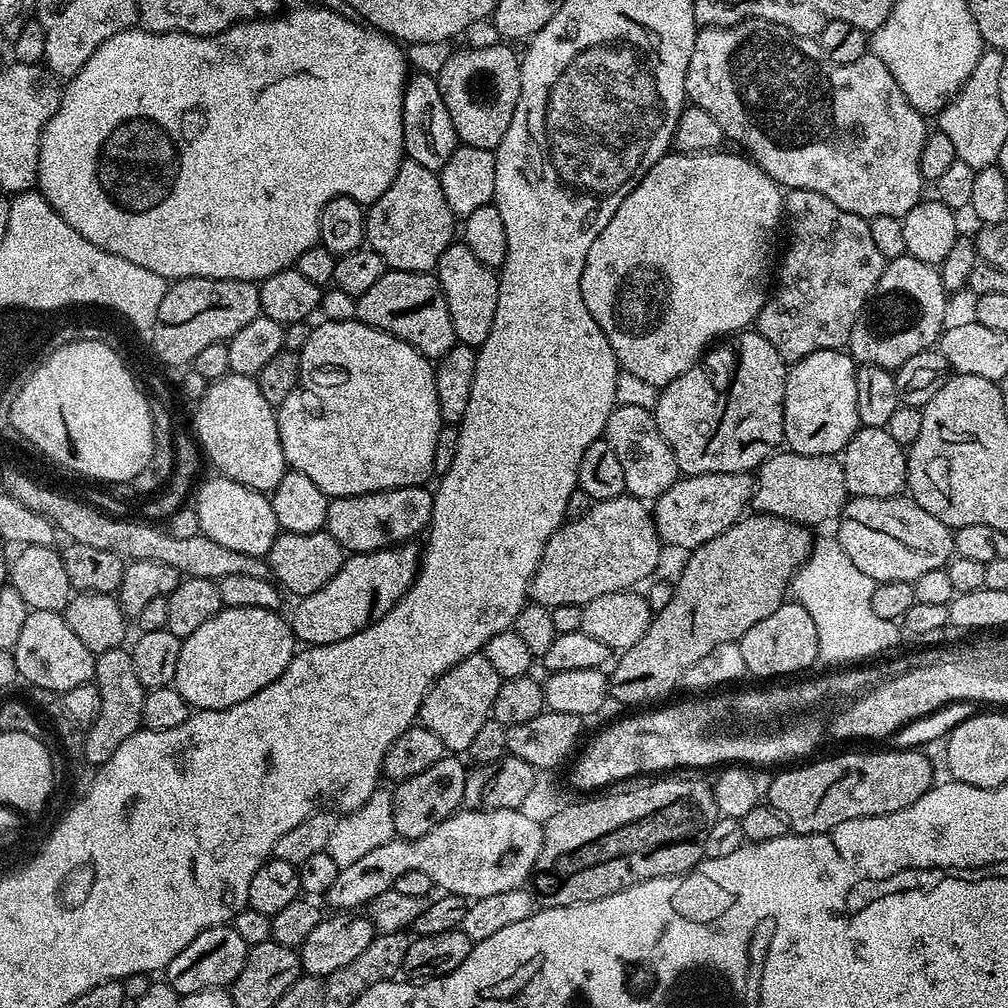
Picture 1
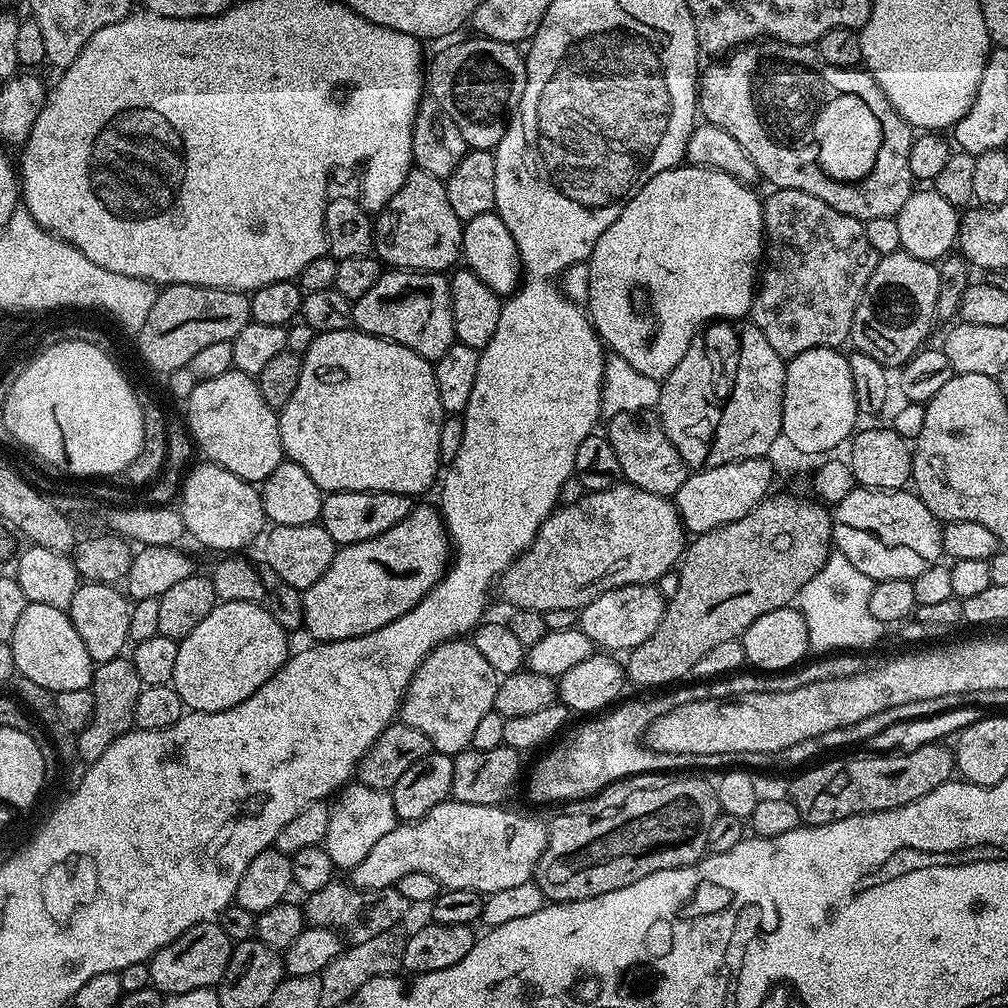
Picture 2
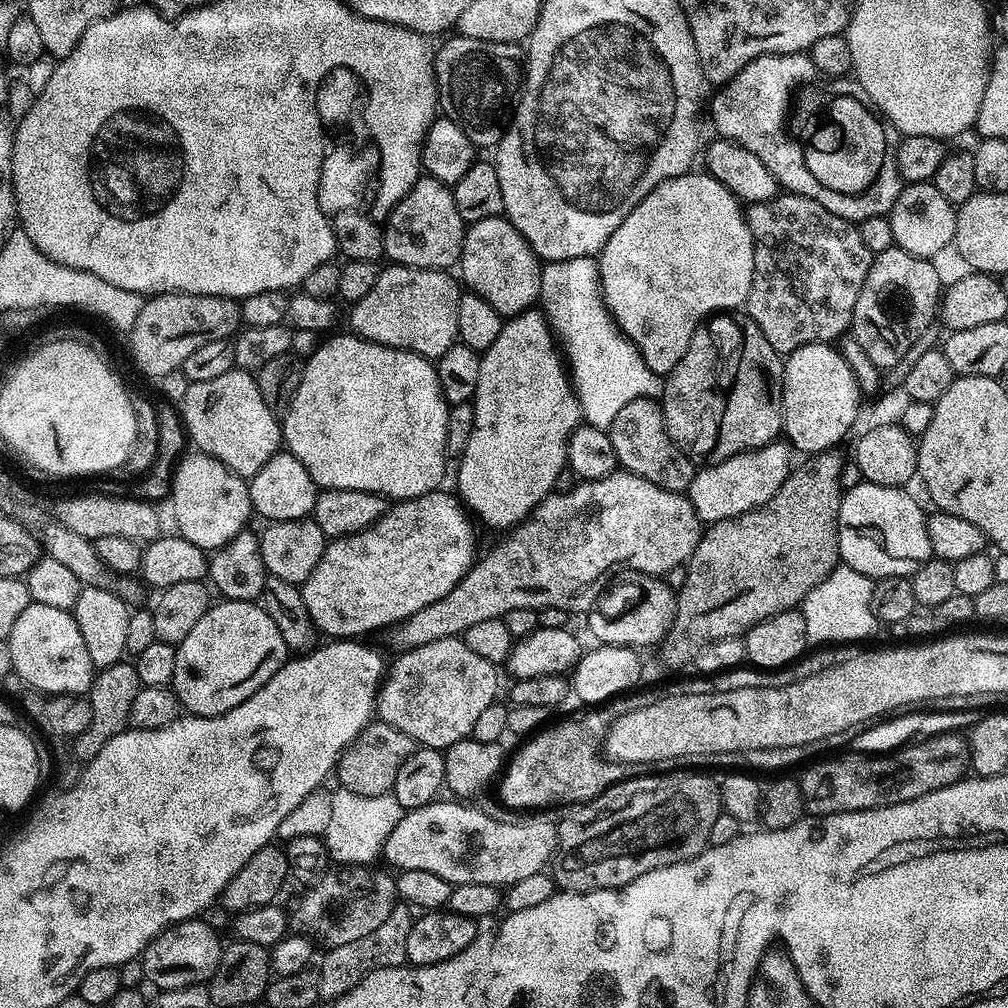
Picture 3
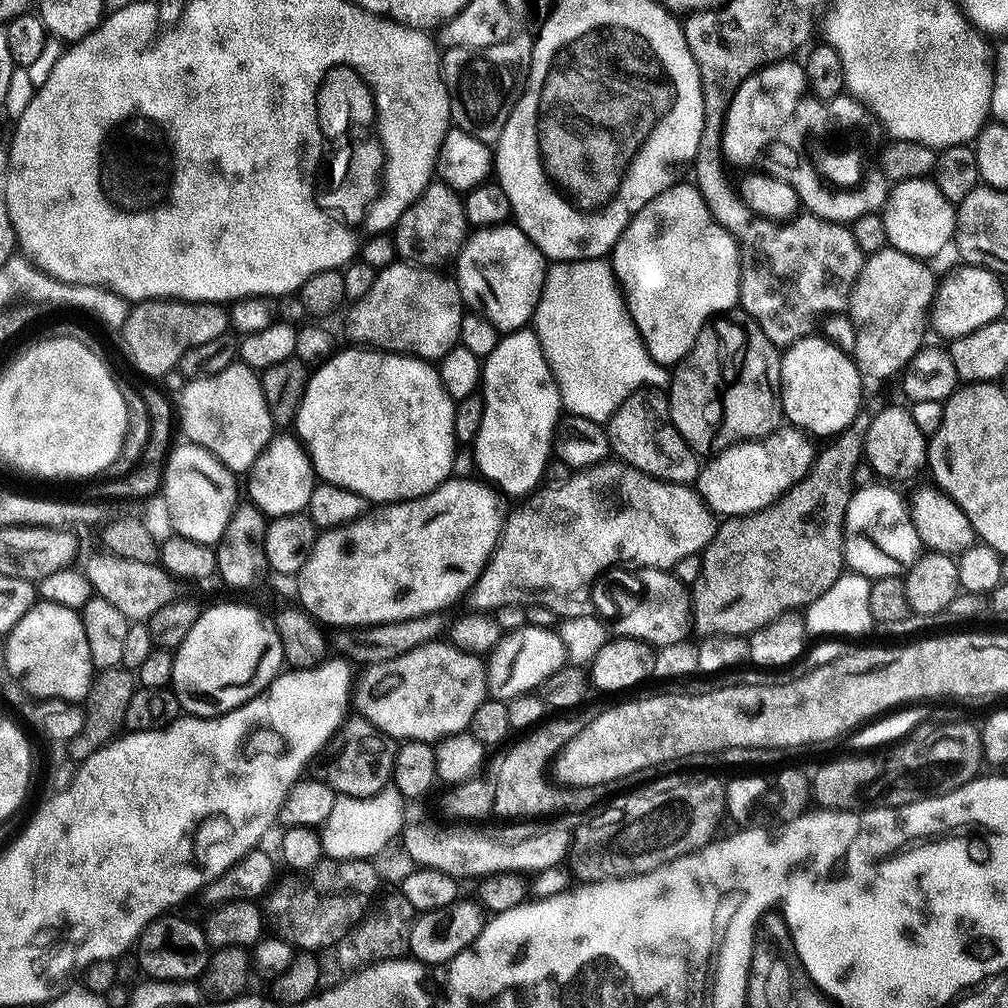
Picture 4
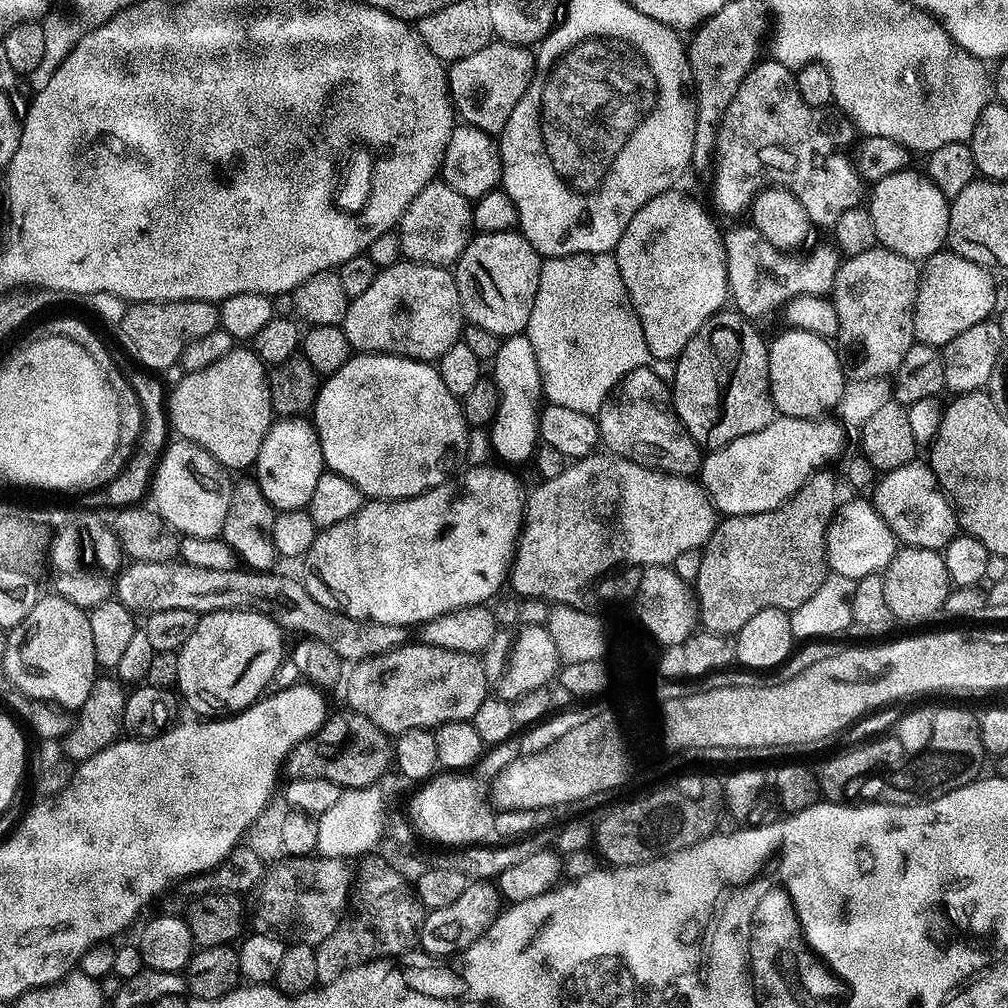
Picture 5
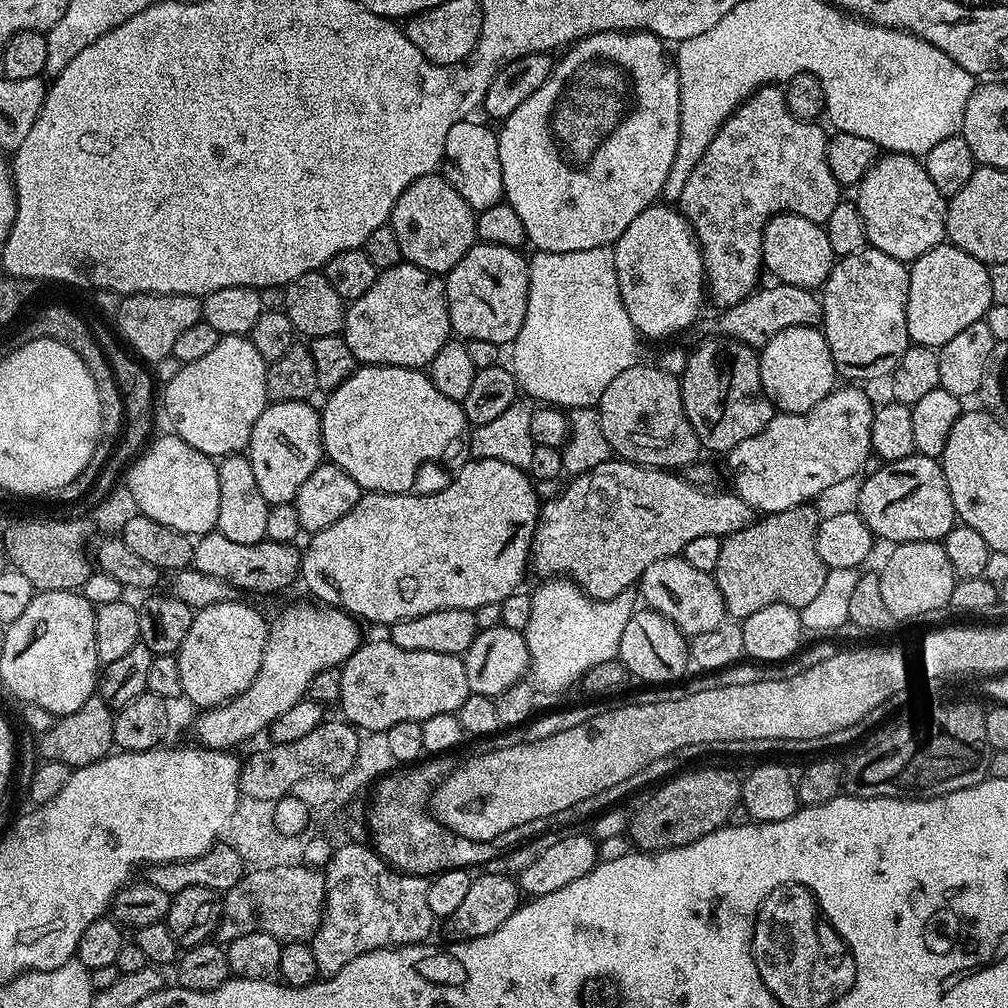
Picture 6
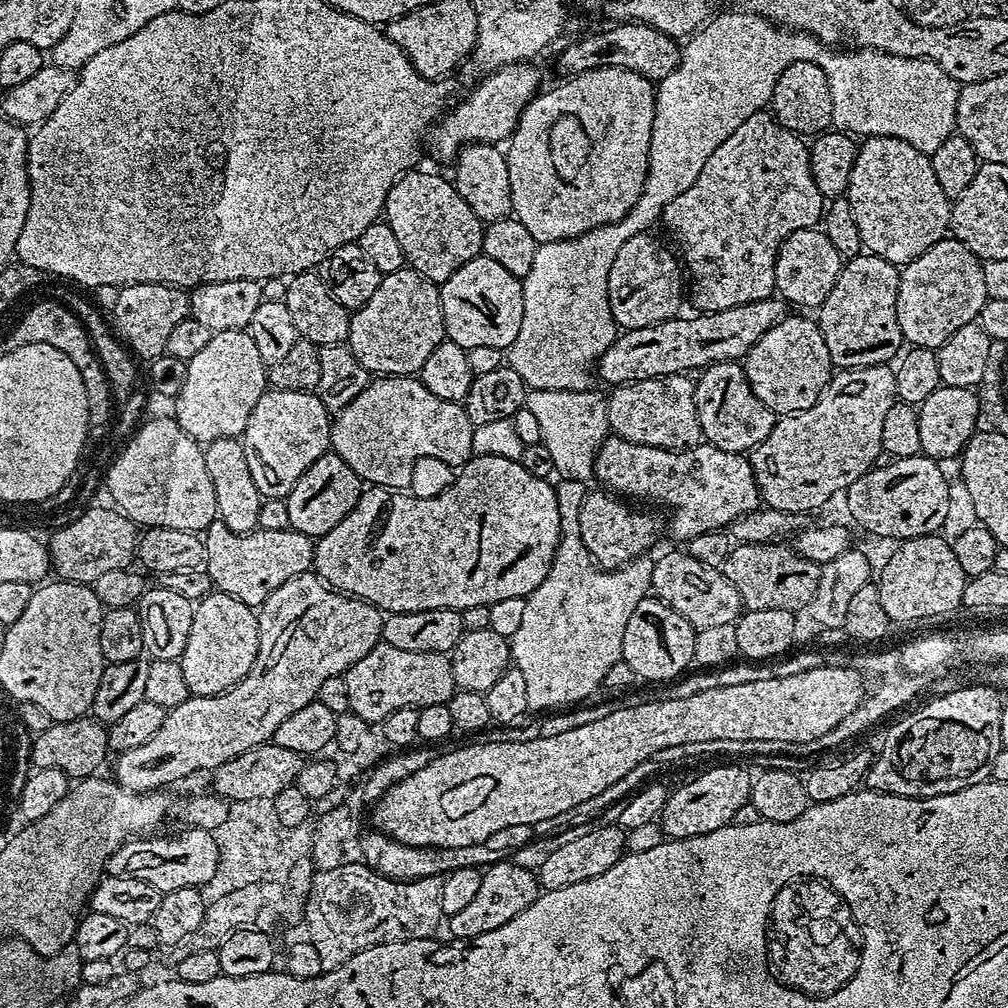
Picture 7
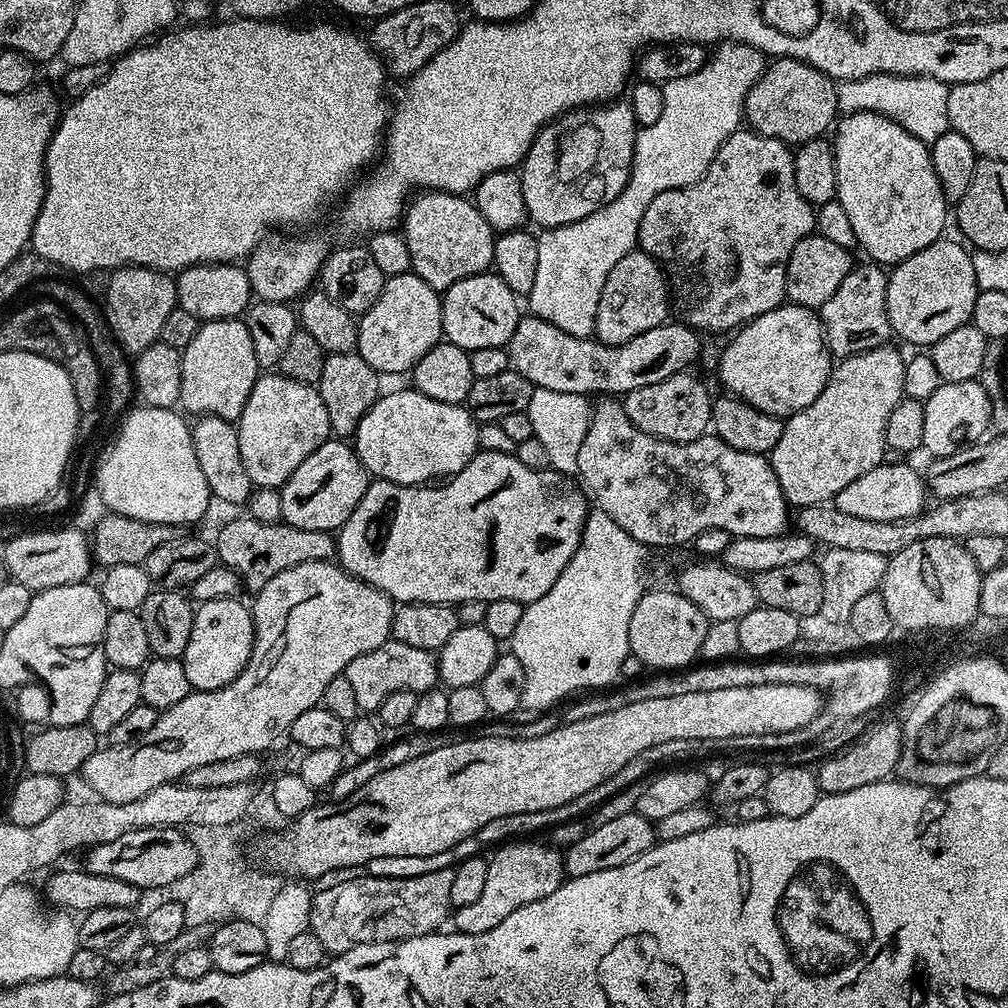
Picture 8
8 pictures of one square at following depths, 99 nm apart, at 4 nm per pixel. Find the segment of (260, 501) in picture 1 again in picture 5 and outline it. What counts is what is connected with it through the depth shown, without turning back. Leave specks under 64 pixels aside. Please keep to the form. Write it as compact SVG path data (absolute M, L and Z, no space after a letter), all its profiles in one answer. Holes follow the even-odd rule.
M173 439L152 476L151 503L165 524L177 533L198 538L220 536L224 531L230 491L230 480L224 476L227 476L225 469L209 452L189 440Z

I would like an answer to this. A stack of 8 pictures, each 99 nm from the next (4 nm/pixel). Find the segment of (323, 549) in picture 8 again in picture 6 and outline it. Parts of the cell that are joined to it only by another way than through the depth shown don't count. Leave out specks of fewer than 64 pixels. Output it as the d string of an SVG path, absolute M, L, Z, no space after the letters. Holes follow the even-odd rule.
M213 530L205 536L195 537L191 567L198 569L202 574L210 574L210 578L226 582L233 590L240 591L241 588L244 592L280 592L292 583L297 583L301 555L301 549L296 549L292 544L274 542L267 538L256 544L230 542L226 534Z

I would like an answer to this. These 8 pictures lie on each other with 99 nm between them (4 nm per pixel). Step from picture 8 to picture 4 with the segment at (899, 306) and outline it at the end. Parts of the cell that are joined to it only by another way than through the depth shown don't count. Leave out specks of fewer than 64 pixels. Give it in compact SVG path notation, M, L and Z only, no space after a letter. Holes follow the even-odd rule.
M959 266L944 281L940 280L935 285L930 305L930 328L940 336L945 336L945 341L951 342L978 330L978 326L986 326L991 320L1001 319L1004 312L1004 288L1000 285L1001 277L989 268L974 268L971 266Z

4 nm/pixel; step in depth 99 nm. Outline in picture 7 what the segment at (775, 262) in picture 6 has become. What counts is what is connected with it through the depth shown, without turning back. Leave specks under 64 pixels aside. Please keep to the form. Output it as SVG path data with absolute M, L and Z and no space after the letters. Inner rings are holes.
M819 227L794 230L794 234L781 242L776 255L774 278L779 299L789 305L797 304L800 310L819 309L820 304L826 302L826 294L834 290L834 282L838 282L841 267L842 258L823 230Z

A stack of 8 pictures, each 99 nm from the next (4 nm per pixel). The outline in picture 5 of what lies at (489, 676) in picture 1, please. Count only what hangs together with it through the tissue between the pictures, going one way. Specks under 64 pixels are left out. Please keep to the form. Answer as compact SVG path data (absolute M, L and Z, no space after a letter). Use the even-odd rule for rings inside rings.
M405 642L400 647L390 650L389 652L382 652L377 656L370 656L365 660L357 660L351 665L352 668L347 669L346 679L343 681L342 689L344 688L344 696L348 699L347 707L351 711L362 714L366 718L370 718L370 722L374 722L374 726L378 726L385 734L399 734L406 730L414 730L415 728L427 728L435 730L441 724L446 722L454 722L455 720L471 720L474 710L478 710L478 706L482 706L484 700L489 699L490 696L490 681L485 673L483 663L473 654L462 654L454 650L442 650L438 646L426 646L419 642Z

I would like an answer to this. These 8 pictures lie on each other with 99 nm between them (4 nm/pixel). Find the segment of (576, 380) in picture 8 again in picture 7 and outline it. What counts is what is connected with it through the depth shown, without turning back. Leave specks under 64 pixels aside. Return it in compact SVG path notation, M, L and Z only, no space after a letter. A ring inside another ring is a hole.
M769 298L746 302L746 306L730 306L717 312L684 315L677 315L654 326L621 331L616 341L600 355L598 369L600 368L601 378L608 386L615 386L646 378L692 374L723 360L739 361L748 355L754 342L758 342L758 338L762 338L766 330L784 319L786 304L779 298Z

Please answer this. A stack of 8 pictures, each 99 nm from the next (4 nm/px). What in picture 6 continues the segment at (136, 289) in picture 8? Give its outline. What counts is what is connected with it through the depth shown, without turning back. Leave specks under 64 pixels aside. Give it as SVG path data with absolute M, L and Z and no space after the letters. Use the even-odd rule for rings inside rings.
M136 292L132 296L123 297L114 314L117 328L115 331L118 333L119 339L144 362L149 362L148 360L157 362L171 356L174 342L190 326L194 326L201 319L201 297L183 296L182 294L163 296L153 292Z

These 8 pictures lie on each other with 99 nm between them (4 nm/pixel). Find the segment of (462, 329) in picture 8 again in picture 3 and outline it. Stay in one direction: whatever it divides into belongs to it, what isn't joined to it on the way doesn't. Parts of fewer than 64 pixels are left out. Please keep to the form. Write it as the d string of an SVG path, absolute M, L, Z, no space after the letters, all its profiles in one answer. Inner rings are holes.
M503 215L494 218L482 218L478 222L467 225L464 245L458 261L459 279L467 291L480 296L486 303L489 303L501 318L511 318L527 313L531 309L528 307L539 301L541 267L541 261L525 242L524 235Z

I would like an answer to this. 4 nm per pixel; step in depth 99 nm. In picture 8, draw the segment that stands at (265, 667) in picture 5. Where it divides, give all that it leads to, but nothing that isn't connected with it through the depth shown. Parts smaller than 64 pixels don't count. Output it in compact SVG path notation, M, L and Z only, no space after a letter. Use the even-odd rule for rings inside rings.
M218 598L203 601L195 609L195 614L190 642L186 642L182 657L186 666L186 678L190 678L195 691L213 692L234 682L234 678L238 678L238 674L242 674L242 670L248 665L256 641L252 613L249 605L243 604L240 598Z

